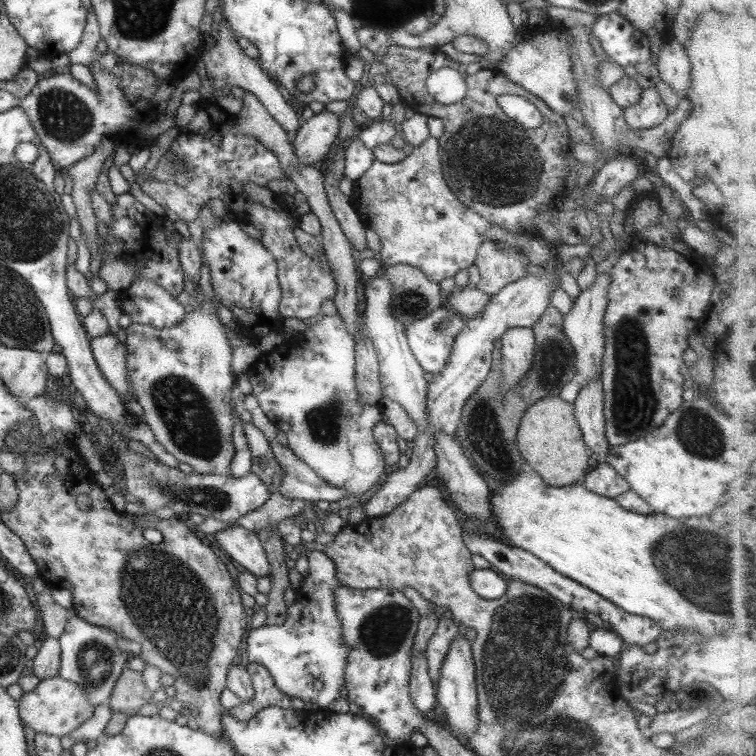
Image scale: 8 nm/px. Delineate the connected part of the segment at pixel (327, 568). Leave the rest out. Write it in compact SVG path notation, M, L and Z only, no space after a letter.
M312 550L306 552L309 560L308 575L295 591L295 601L287 608L287 618L281 625L263 625L248 631L248 662L261 664L268 669L278 690L286 696L300 698L304 702L318 704L320 710L326 710L328 704L340 698L340 690L346 687L344 670L346 670L346 645L342 639L342 627L338 613L334 610L334 590L343 584L336 576L336 563L325 552Z

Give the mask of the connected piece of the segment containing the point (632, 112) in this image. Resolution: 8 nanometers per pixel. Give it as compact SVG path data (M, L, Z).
M652 87L643 89L638 102L623 109L623 115L633 129L647 129L662 124L668 116L668 109L656 87Z

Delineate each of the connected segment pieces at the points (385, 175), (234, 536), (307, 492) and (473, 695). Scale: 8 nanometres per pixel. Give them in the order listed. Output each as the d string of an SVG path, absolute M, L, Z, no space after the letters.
M428 136L422 144L413 149L404 160L396 164L384 164L375 160L372 166L355 180L351 206L355 209L363 224L378 234L381 242L380 254L384 267L407 264L426 274L435 283L444 278L455 278L458 271L468 270L474 264L478 247L486 239L486 231L492 224L478 212L466 207L448 188L442 174L439 153L439 139Z
M231 526L213 537L215 543L230 555L238 567L257 577L269 576L269 560L255 532L242 526Z
M278 440L269 442L275 460L280 464L284 472L283 482L278 486L278 491L286 499L305 500L317 502L328 500L334 507L340 498L348 498L348 491L326 483L317 473L301 462L296 454L288 447L283 446Z
M461 631L458 637L452 641L450 651L444 659L435 694L437 704L444 707L445 726L458 738L474 733L478 723L480 723L478 720L478 692L475 672L471 643Z

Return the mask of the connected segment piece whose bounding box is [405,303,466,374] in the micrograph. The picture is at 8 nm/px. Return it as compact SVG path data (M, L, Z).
M445 303L425 317L415 317L405 329L407 341L420 366L426 372L442 371L454 341L464 329L466 319Z

